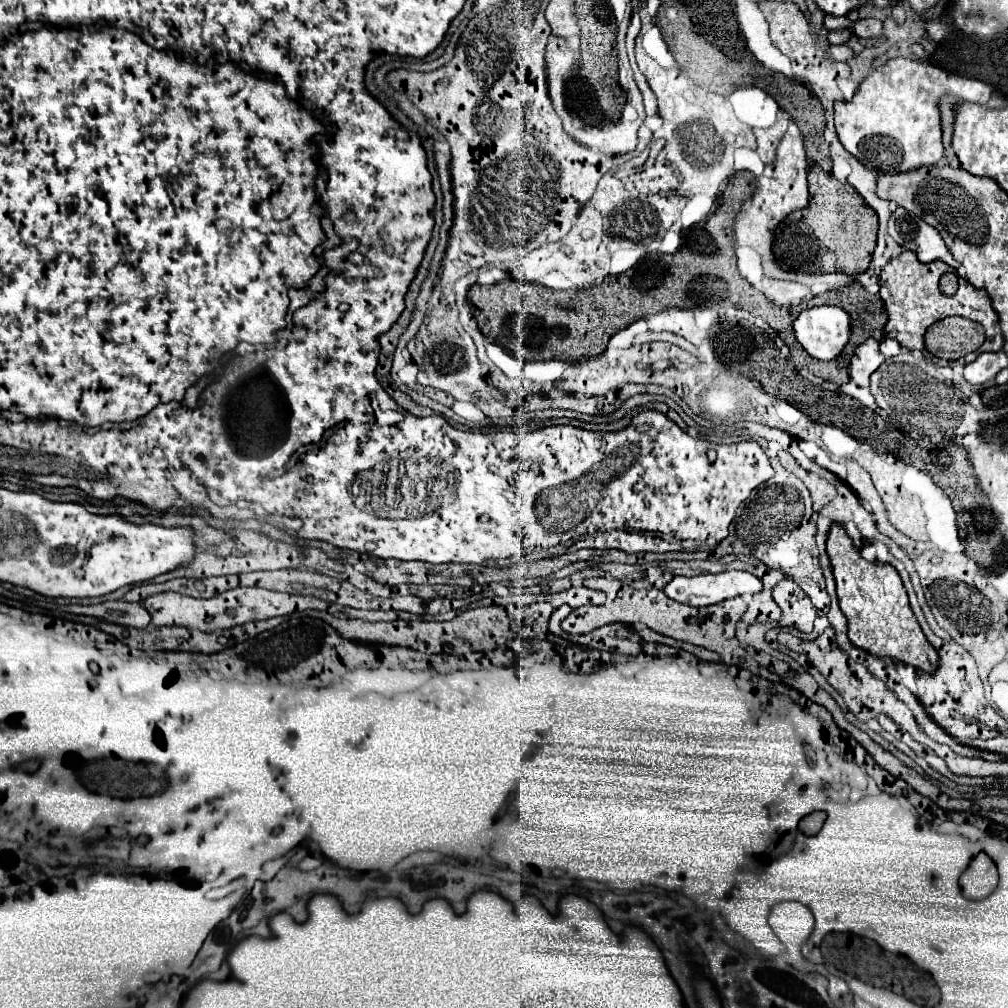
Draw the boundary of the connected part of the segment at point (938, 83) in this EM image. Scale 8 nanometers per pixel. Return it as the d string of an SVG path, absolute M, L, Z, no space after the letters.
M891 58L881 68L873 70L857 88L849 102L835 104L835 126L843 148L853 154L867 170L875 174L903 174L919 166L929 166L941 160L943 156L943 130L941 130L941 112L939 100L943 94L955 94L961 102L985 106L991 98L991 88L973 78L945 72L939 66L909 60L909 58Z

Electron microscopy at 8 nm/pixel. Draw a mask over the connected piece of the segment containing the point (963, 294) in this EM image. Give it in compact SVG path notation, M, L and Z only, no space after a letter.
M903 252L895 260L891 260L879 276L879 296L885 302L887 310L887 324L885 324L885 336L897 340L905 348L917 348L925 352L923 346L923 334L931 326L931 322L937 322L945 316L997 316L997 312L991 306L991 300L987 292L973 288L965 278L959 278L959 290L955 296L943 296L939 292L939 278L941 274L949 272L949 266L941 260L923 264L917 260L915 252Z

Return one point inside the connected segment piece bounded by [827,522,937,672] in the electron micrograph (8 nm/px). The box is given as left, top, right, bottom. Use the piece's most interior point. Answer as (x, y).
(871, 595)

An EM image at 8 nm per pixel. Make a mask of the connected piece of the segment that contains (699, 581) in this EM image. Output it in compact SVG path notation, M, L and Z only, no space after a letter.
M719 572L719 574L699 574L699 576L675 576L665 584L663 592L689 606L711 606L725 598L755 594L759 592L761 580L749 572Z

